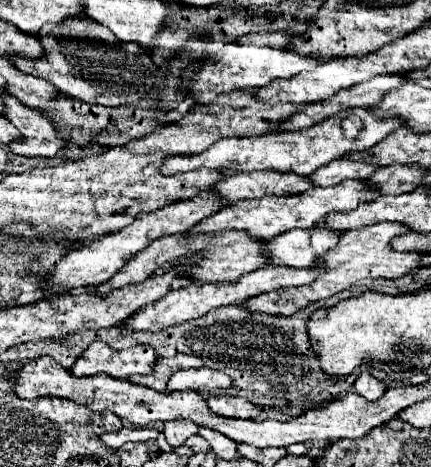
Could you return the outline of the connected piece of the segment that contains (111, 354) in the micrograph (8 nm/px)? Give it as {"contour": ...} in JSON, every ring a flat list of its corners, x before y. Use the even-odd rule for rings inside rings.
{"contour":[[91,342,81,358,75,360,75,366,71,366,71,374,107,374,111,378,127,378,131,374,151,374,155,360,157,354,151,346,135,346,117,352,103,342]]}

